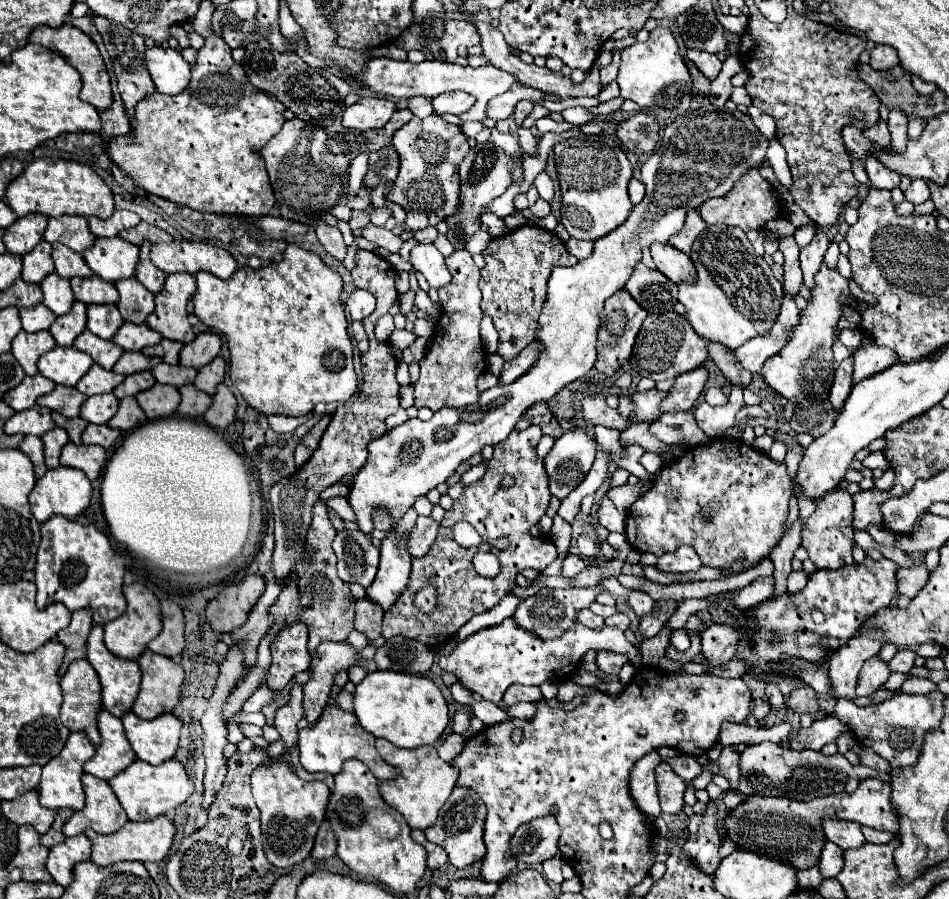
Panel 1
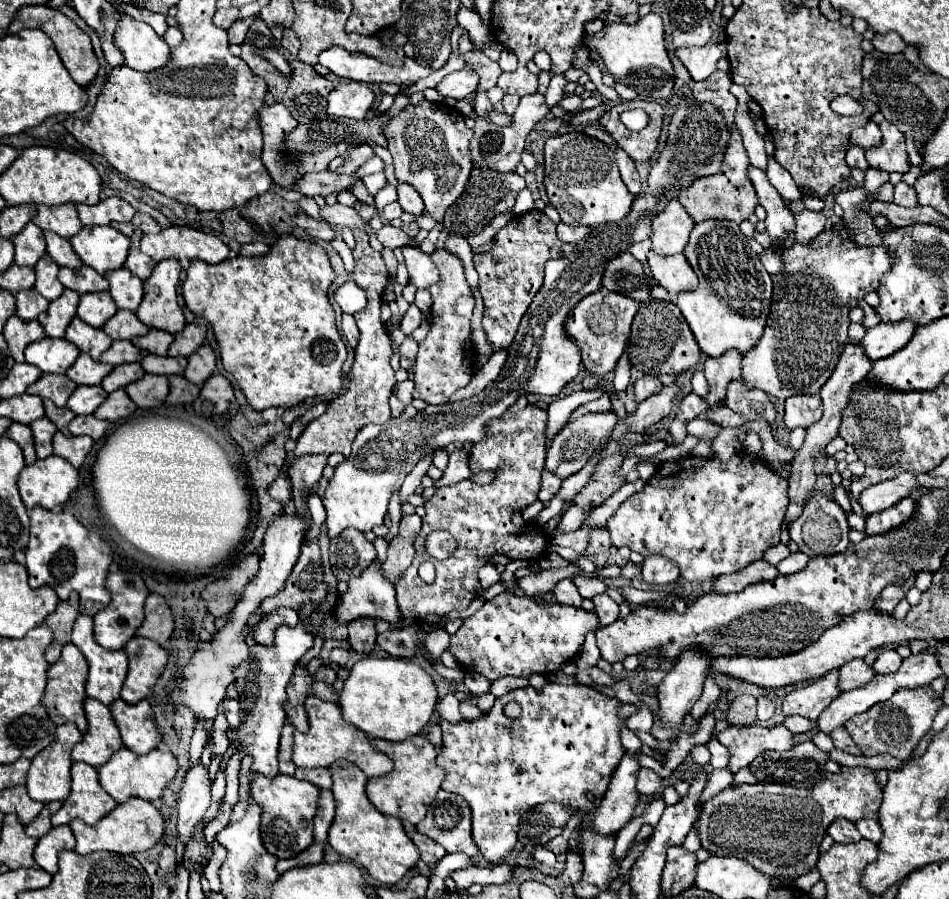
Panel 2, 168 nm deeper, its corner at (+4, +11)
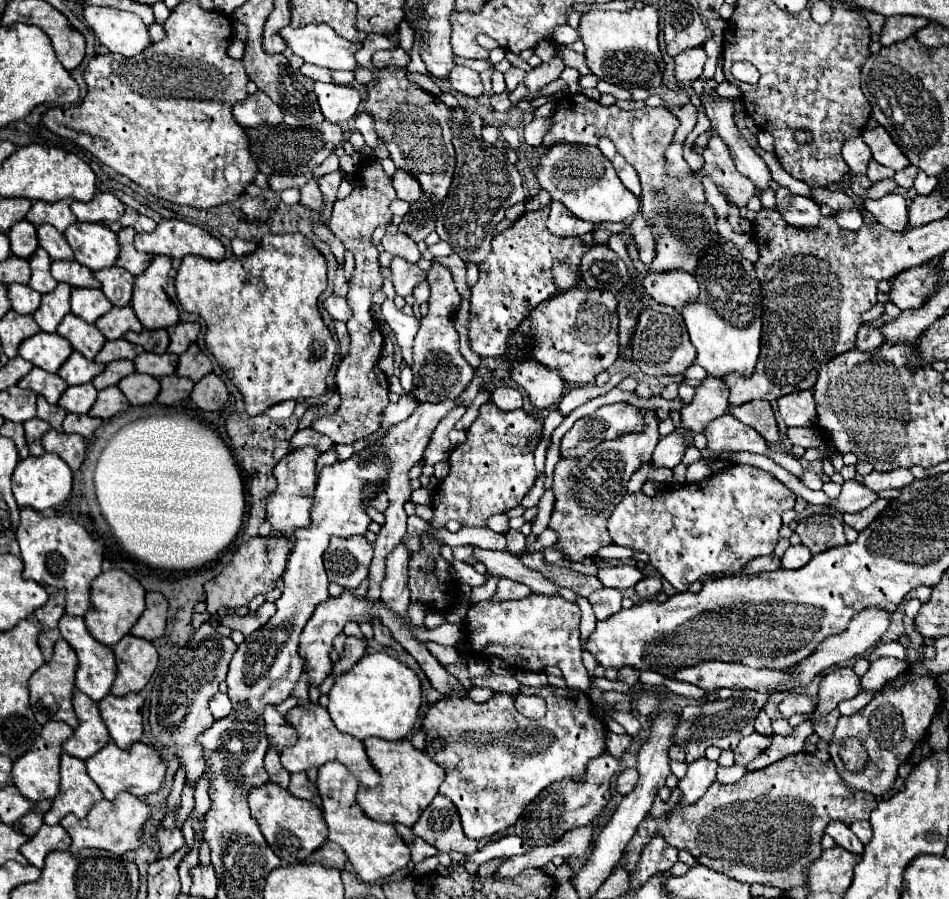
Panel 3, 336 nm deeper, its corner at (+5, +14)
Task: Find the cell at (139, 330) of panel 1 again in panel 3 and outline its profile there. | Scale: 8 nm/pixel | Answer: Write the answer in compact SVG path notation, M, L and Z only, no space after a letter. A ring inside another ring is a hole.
M122 306L122 308L112 308L108 314L104 314L98 322L96 328L108 338L108 340L118 340L126 332L142 330L144 326L138 322L132 306Z

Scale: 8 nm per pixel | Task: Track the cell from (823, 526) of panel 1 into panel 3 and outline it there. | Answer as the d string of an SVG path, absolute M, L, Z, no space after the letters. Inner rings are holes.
M800 522L796 526L796 534L800 536L802 544L812 554L818 554L818 552L824 552L828 548L846 544L844 522L822 522L820 526L818 524L808 524L808 522Z

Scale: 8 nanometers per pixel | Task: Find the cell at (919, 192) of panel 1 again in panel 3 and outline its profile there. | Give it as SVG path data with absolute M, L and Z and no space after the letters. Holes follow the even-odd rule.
M888 194L880 200L864 200L864 208L892 232L900 232L908 222L908 204L902 194Z

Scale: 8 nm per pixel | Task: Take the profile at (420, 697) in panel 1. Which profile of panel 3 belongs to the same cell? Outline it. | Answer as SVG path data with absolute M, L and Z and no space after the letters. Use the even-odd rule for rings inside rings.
M386 652L364 654L348 672L340 674L330 690L328 712L336 728L360 740L378 736L382 740L406 738L422 706L422 682L418 674Z

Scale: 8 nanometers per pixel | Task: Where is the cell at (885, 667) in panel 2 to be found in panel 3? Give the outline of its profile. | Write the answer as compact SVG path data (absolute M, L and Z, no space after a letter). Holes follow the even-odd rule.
M878 658L870 664L870 670L862 676L862 680L860 680L862 690L878 690L894 676L900 676L902 672L906 672L906 668L908 668L908 662L904 662L904 660Z

